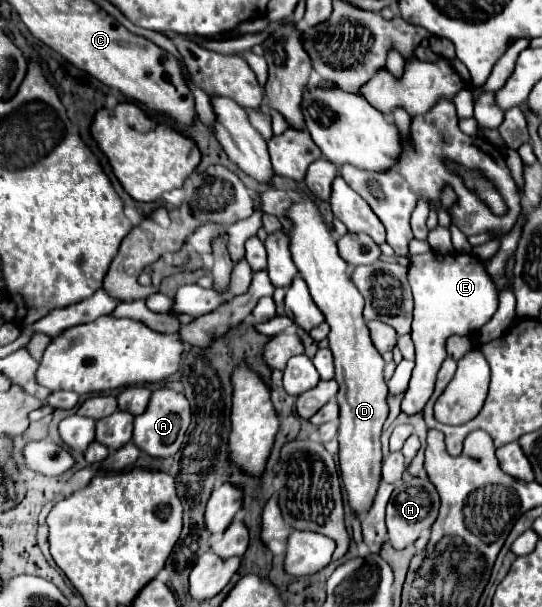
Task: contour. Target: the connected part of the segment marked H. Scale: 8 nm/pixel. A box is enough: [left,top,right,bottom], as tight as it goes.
[386,470,438,550]

